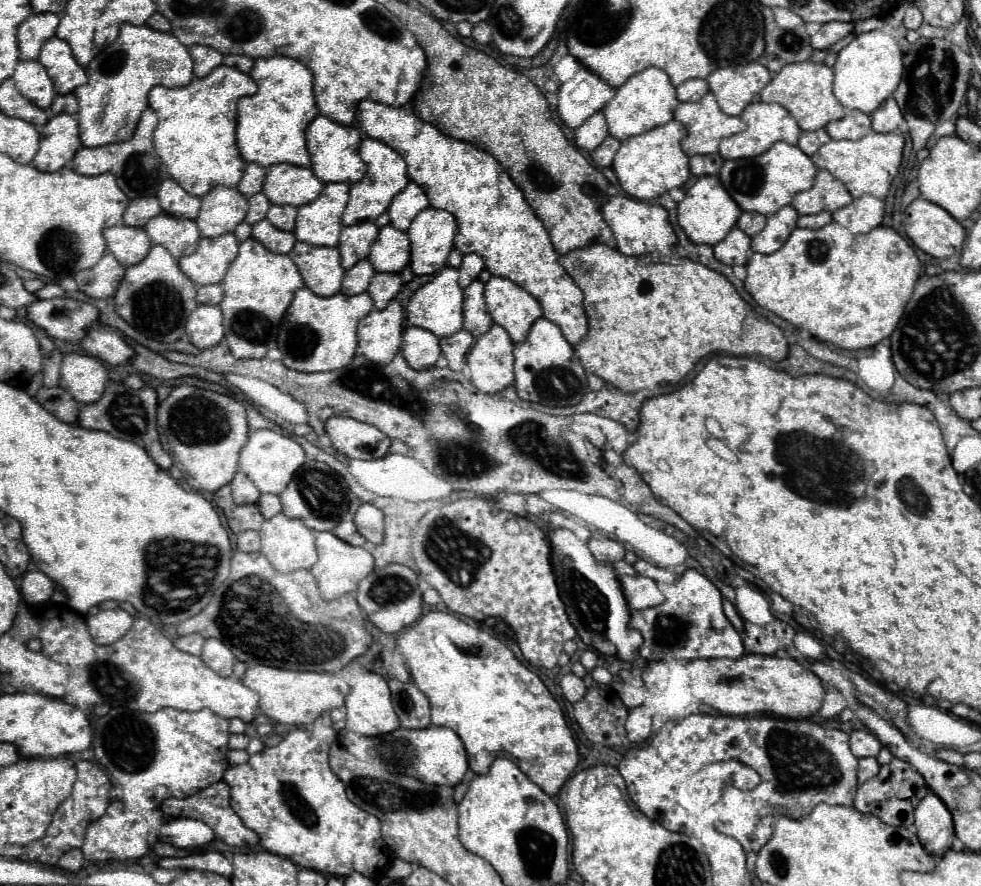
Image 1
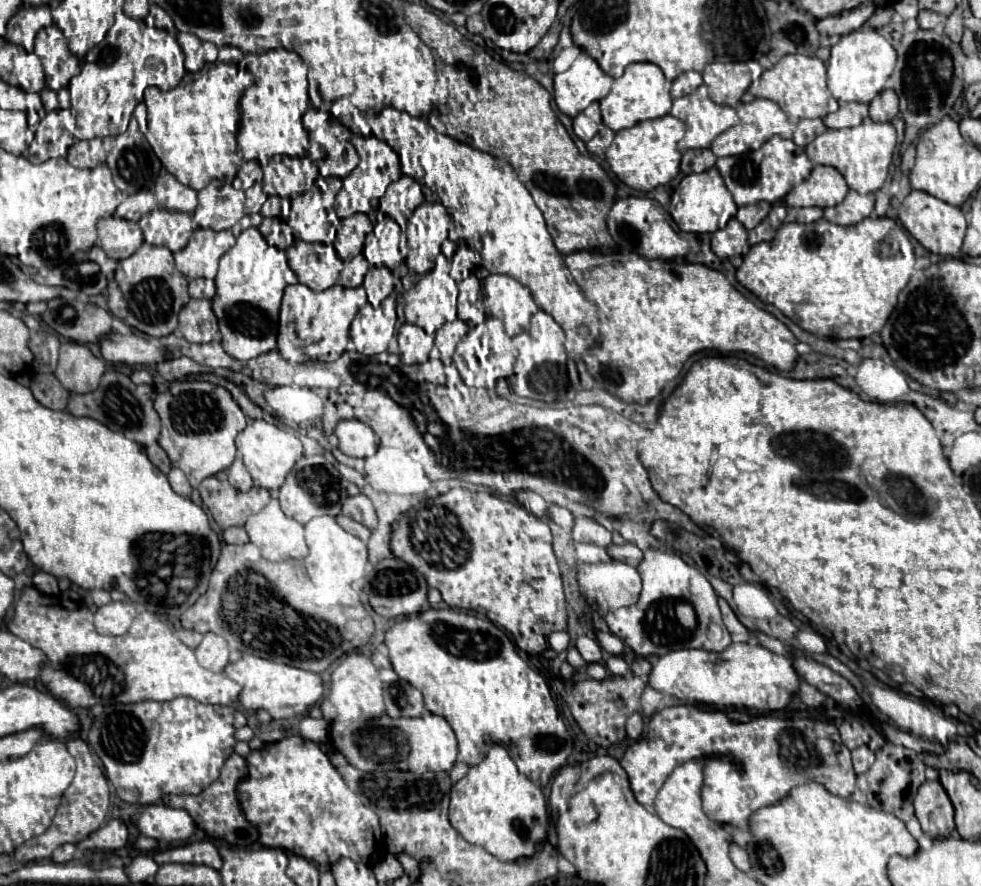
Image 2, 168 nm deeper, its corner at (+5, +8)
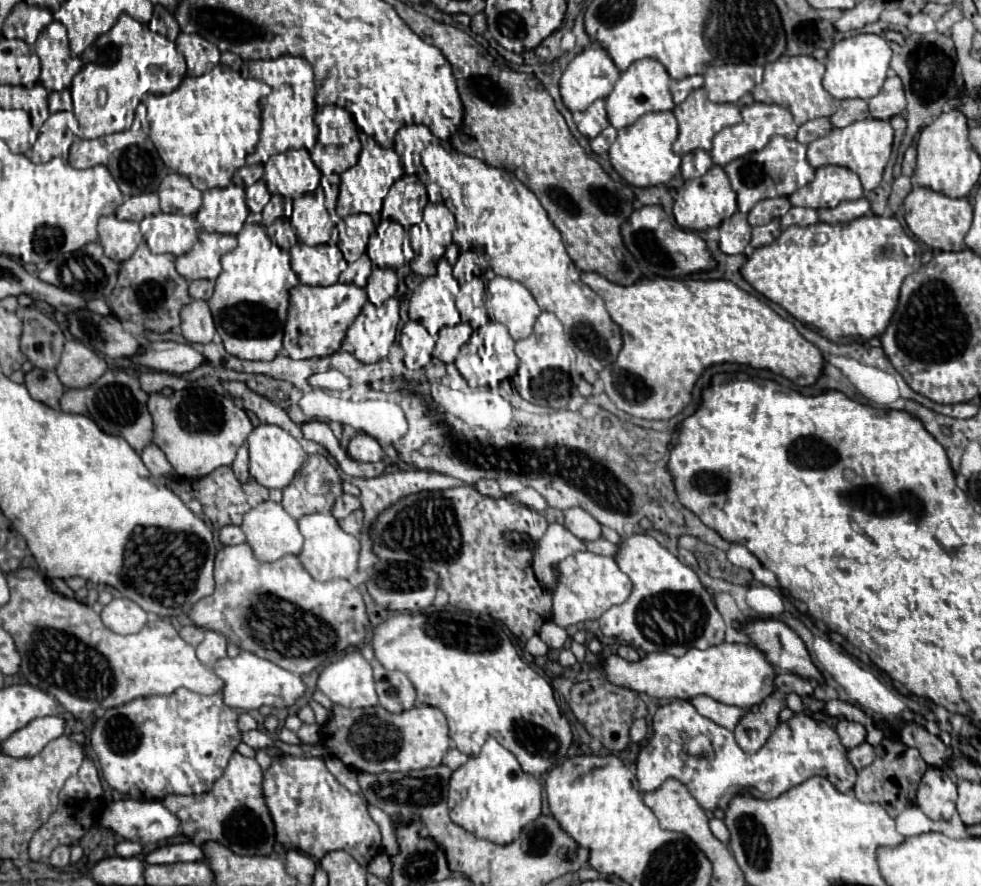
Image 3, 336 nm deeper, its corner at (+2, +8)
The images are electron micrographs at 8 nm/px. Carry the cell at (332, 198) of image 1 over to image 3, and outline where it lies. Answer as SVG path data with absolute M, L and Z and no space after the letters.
M322 176L315 193L307 193L307 197L293 201L291 225L297 231L297 239L301 243L321 245L338 242L336 225L340 217L336 213L337 194L339 185L331 183L327 176Z

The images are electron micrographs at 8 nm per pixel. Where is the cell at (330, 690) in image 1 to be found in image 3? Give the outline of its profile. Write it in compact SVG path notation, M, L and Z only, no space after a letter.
M241 651L237 657L223 657L213 665L213 673L223 679L223 701L233 709L259 709L261 705L269 707L289 707L299 699L305 691L303 681L299 675L281 669L279 665L261 659L249 651Z

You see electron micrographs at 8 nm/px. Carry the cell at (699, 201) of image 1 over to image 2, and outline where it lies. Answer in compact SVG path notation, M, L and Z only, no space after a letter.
M708 169L704 173L690 173L680 181L680 203L669 213L678 229L684 233L714 233L726 227L726 223L736 215L736 209L738 207L718 169Z

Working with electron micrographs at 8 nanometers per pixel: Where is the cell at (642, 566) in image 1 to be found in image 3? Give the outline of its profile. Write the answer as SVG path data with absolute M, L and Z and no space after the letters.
M599 537L599 539L595 539L595 541L585 541L585 545L587 545L587 549L589 549L591 553L597 553L597 555L613 557L613 555L617 553L617 545L615 545L615 543L609 543L609 541L603 539L603 537Z

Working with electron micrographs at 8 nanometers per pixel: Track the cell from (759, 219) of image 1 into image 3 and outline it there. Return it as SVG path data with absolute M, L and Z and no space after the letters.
M777 197L777 199L765 199L765 201L759 201L751 213L749 213L749 225L765 225L773 219L779 219L783 217L787 211L791 209L791 203L787 197Z

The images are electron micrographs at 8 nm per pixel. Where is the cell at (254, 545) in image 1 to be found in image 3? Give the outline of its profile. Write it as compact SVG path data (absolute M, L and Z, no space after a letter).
M227 525L219 531L219 541L223 545L237 545L237 543L243 543L245 541L245 535L241 531L241 527L237 525Z

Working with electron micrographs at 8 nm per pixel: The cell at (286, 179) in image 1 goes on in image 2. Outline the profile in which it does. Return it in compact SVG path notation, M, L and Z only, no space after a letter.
M274 156L263 168L262 189L266 195L296 197L311 189L319 176L317 165L308 157Z

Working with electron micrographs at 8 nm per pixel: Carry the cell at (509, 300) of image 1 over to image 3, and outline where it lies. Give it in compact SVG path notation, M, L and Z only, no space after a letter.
M495 277L487 285L487 299L493 315L509 329L509 335L519 341L533 333L533 323L541 309L535 303L531 291L519 281L507 277Z

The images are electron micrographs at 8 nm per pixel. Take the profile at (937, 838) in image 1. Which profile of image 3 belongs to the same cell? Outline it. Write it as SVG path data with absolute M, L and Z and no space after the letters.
M929 767L917 789L917 807L933 821L949 821L955 813L957 785L951 781L949 773L939 767Z

